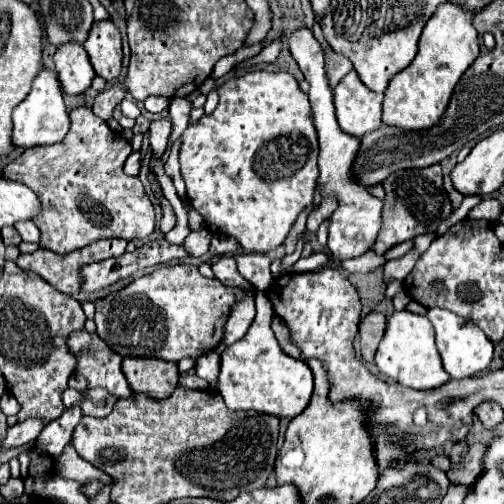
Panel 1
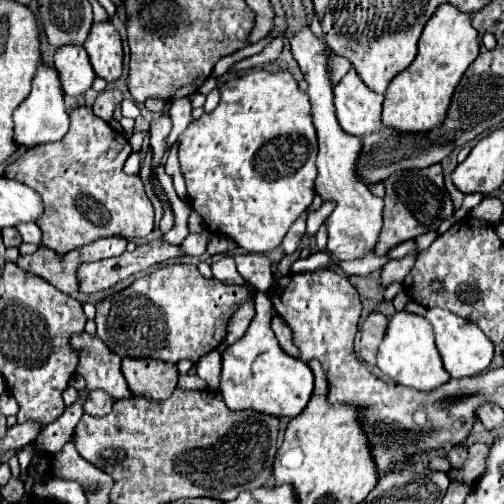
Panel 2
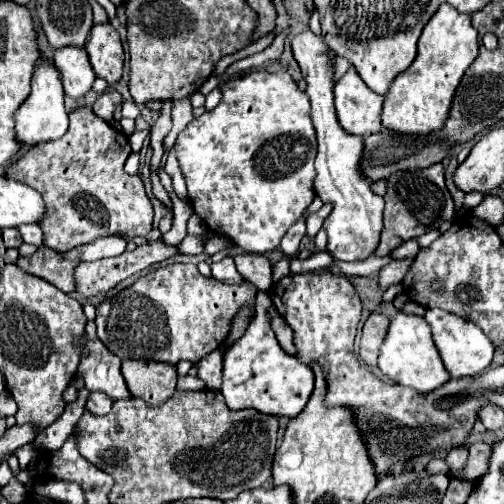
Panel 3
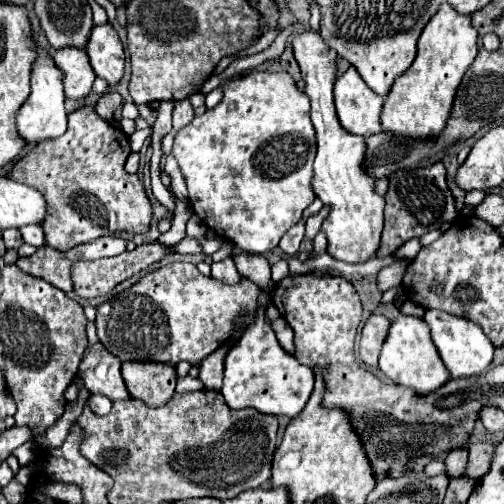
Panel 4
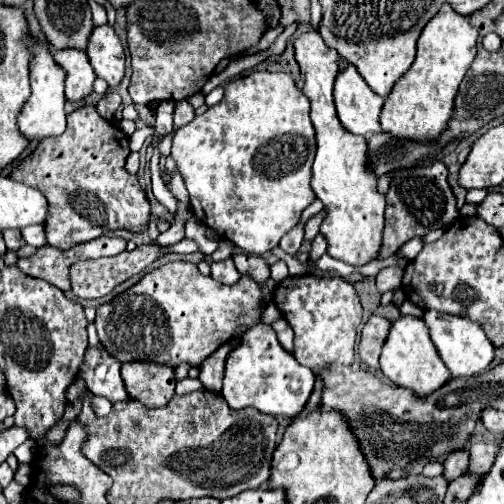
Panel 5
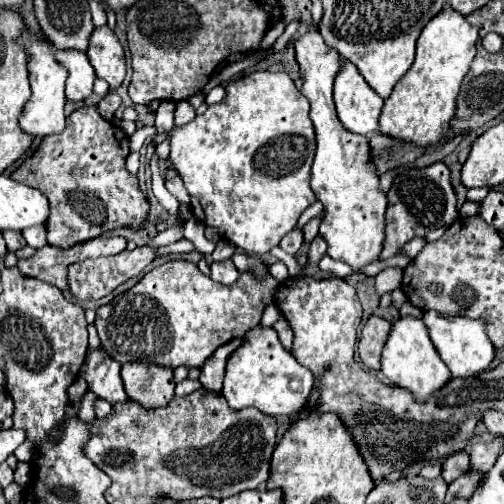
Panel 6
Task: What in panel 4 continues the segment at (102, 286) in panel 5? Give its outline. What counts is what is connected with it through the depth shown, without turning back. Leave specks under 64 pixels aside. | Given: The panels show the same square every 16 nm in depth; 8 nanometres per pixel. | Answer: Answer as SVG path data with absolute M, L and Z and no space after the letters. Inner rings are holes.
M158 242L152 244L142 244L136 246L136 250L132 252L122 252L120 256L112 256L112 258L100 258L100 260L88 260L88 262L76 262L72 266L72 284L74 284L74 294L78 294L80 298L98 298L108 294L110 290L114 290L114 286L118 286L120 282L124 282L126 278L146 270L150 264L158 262L160 258L164 258L168 254L166 246L160 246Z

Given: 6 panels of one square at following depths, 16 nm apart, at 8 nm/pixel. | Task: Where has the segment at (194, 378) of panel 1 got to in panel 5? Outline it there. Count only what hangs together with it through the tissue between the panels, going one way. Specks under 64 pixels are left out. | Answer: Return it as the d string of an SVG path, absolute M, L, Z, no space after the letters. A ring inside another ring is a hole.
M187 376L185 379L177 382L175 393L177 395L184 395L196 390L201 390L203 388L202 383L199 379L192 379Z

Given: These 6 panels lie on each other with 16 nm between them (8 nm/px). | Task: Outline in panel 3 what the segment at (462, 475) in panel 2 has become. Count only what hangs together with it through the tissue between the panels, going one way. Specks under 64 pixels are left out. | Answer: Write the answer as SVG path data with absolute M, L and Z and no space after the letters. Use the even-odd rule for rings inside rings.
M478 442L478 444L468 446L468 452L470 452L468 462L466 462L466 468L460 476L466 476L466 480L478 480L480 476L484 476L488 472L488 462L492 456L492 444Z

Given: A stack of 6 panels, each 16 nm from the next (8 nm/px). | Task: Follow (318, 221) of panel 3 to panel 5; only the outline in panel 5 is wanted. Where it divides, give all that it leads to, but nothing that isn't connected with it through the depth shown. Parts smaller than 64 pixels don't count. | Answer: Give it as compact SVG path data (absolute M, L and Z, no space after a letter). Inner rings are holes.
M320 212L320 214L314 216L314 218L310 218L310 220L306 222L306 226L304 226L304 238L306 238L308 242L312 242L314 236L318 234L318 228L320 228L320 216L324 216L324 212Z

